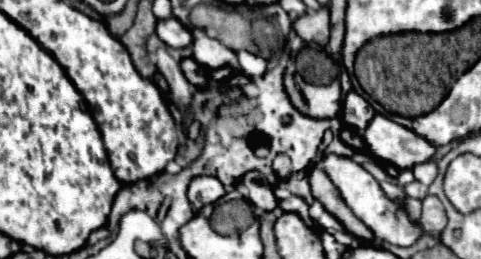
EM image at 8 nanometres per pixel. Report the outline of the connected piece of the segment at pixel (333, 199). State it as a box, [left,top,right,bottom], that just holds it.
[310,167,374,241]

